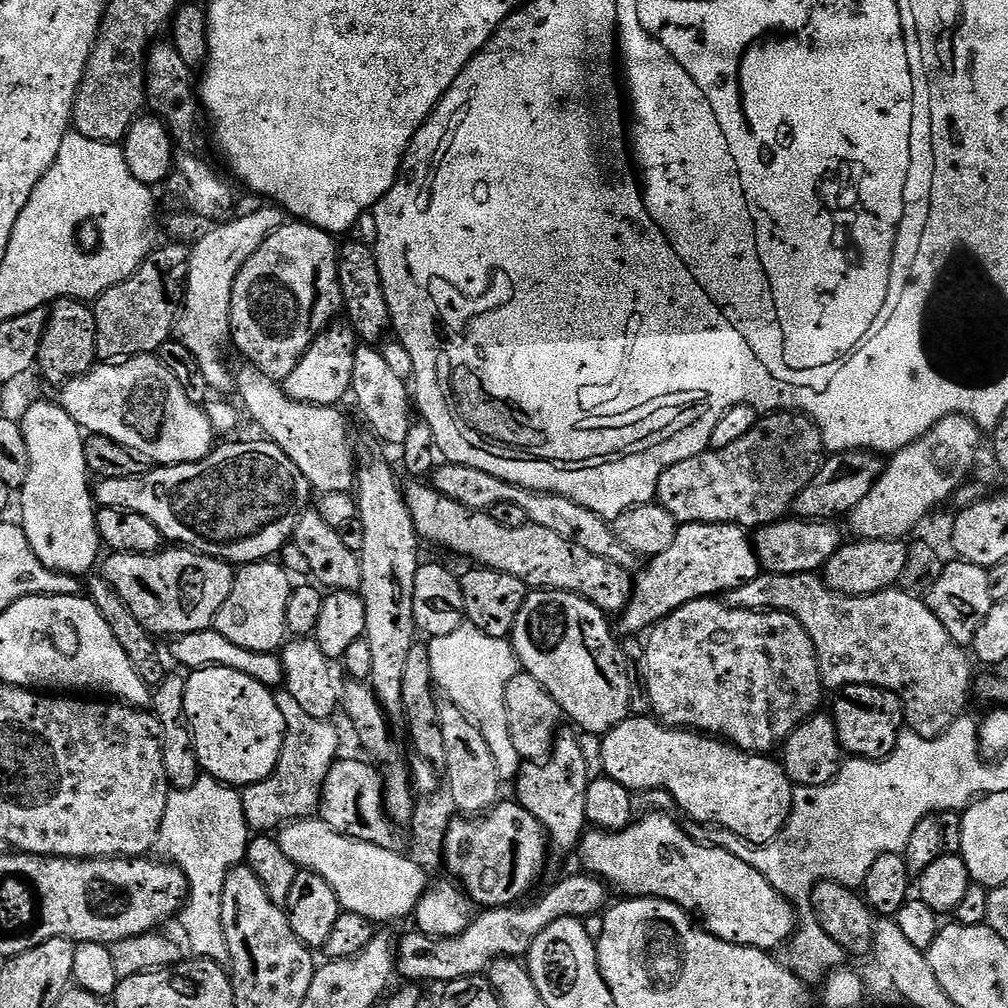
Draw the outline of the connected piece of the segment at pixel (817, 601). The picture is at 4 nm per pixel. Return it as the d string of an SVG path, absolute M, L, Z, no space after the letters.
M803 572L761 574L727 593L726 602L732 608L788 612L798 618L806 634L810 634L810 642L814 642L820 682L825 689L839 690L847 684L869 684L890 690L902 702L905 725L922 738L932 740L941 736L954 721L965 715L968 692L970 696L974 688L973 661L969 653L946 634L946 626L934 618L919 595L894 587L869 596L843 596L829 590L819 575Z

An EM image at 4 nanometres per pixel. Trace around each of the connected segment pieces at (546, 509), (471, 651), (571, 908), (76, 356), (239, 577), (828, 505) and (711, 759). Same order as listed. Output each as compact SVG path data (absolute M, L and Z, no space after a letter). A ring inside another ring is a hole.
M441 463L431 473L431 487L436 488L446 498L454 498L454 502L462 502L462 506L470 506L481 510L491 510L498 502L514 502L526 514L529 524L546 526L554 534L582 546L589 554L598 554L598 558L613 560L618 566L631 569L632 563L637 563L638 557L622 546L612 530L611 523L604 520L594 510L586 510L586 506L578 506L565 496L553 492L535 492L529 488L521 488L518 484L511 484L502 478L494 478L494 474L486 474L486 470L474 470L474 466Z
M465 622L458 626L458 630L454 630L454 634L431 637L427 641L427 646L433 685L441 693L444 691L443 695L459 706L476 723L478 730L482 730L482 738L486 738L486 746L490 746L490 754L494 754L494 766L498 766L501 781L511 781L522 767L518 750L514 750L514 742L510 742L510 722L506 722L504 701L506 682L510 682L510 678L514 675L514 653L511 643L507 639L490 638L490 634L482 634L478 626Z
M587 874L579 875L568 876L565 880L550 885L541 894L537 904L525 903L523 906L505 906L481 911L481 916L479 913L468 928L457 936L427 936L409 930L395 945L395 971L399 975L401 972L408 982L429 980L432 984L443 986L451 980L481 975L492 961L500 959L501 956L527 957L532 943L538 938L538 934L542 934L542 930L546 930L546 926L550 926L550 922L558 922L571 916L585 918L605 911L609 903L609 889L605 881Z
M61 298L51 305L48 312L48 325L44 328L44 337L40 342L40 352L36 356L38 372L45 376L55 386L63 386L75 376L83 376L97 363L96 355L96 314L87 303L79 300Z
M257 562L243 565L232 577L230 598L222 602L218 610L214 627L222 638L230 638L234 646L242 646L242 650L251 652L279 653L286 640L286 602L290 591L290 573L287 568L276 562Z
M863 448L831 453L821 463L810 483L794 498L791 515L802 520L832 520L840 518L836 516L850 514L854 506L870 492L870 486L878 482L884 473L885 463L883 455L866 452Z
M647 715L629 719L626 724L626 729L632 735L632 761L628 764L628 776L632 779L630 781L631 787L636 790L647 790L650 788L661 788L672 795L672 803L677 809L681 808L689 817L689 821L698 824L707 824L718 828L725 828L734 834L738 834L743 840L748 841L749 844L769 844L774 838L778 838L778 834L784 828L784 824L788 820L788 815L792 813L792 794L794 785L792 779L786 774L783 763L779 759L771 760L773 757L768 754L757 754L754 752L743 752L741 748L735 748L734 745L729 744L719 738L713 738L707 734L701 734L691 730L681 730L679 728L670 728L660 723L655 718L649 718Z

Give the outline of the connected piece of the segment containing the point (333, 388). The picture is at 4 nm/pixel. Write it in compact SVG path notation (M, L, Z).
M336 322L321 332L306 350L306 354L290 370L290 374L282 382L284 393L303 404L326 406L339 405L343 396L347 397L352 390L354 378L354 354L358 347L356 331L347 322Z

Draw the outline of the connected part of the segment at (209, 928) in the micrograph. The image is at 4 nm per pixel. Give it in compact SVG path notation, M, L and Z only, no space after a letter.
M200 778L189 789L169 791L166 814L162 818L155 851L165 861L180 868L188 879L188 898L179 913L178 921L180 920L181 926L184 927L184 936L188 939L186 948L193 957L207 958L215 964L230 965L230 946L226 946L226 934L222 930L222 886L226 886L228 871L233 866L245 863L249 839L250 829L246 822L246 814L242 810L242 795L235 787L220 780Z

